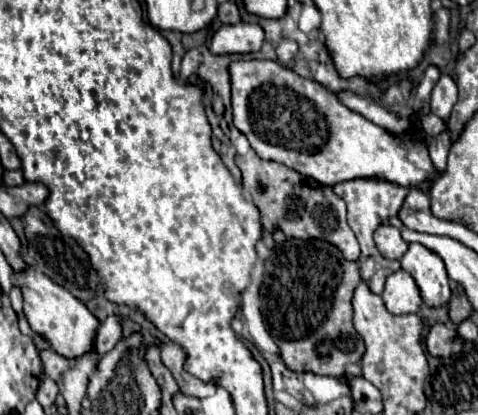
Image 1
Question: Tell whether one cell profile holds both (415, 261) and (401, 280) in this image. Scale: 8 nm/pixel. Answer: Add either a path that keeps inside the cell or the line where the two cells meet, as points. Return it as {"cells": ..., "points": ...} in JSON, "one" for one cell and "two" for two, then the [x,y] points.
{"cells":"two","points":[[401,268],[404,271],[408,271],[414,277],[416,285],[420,288],[423,304]]}

